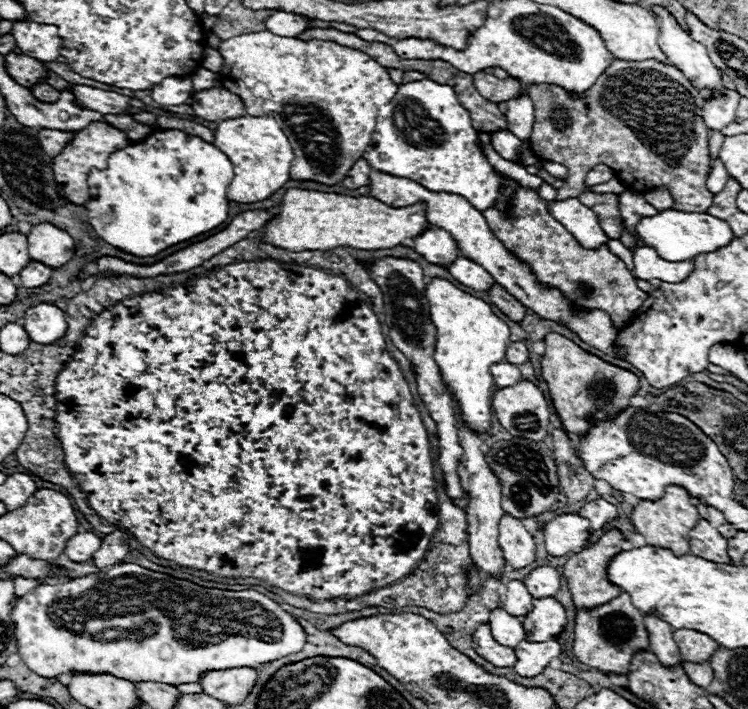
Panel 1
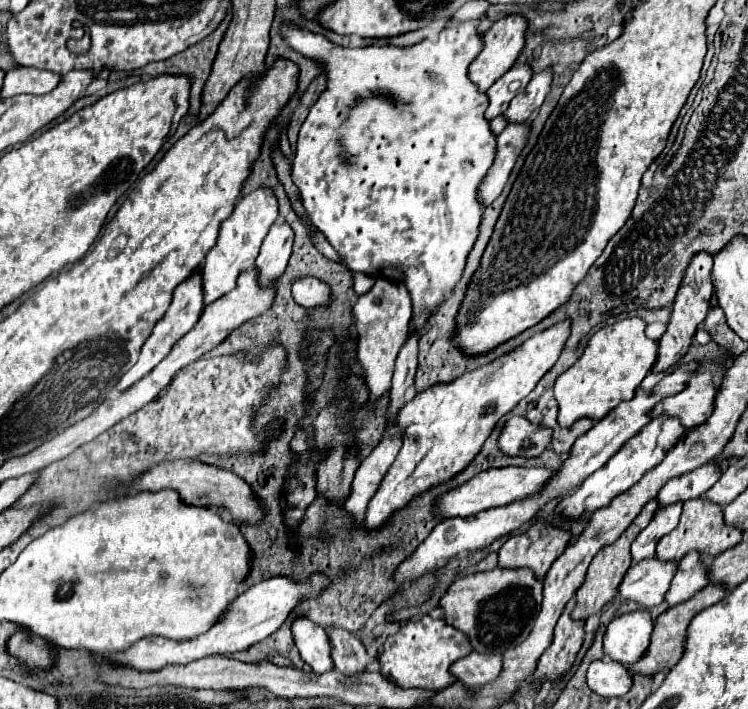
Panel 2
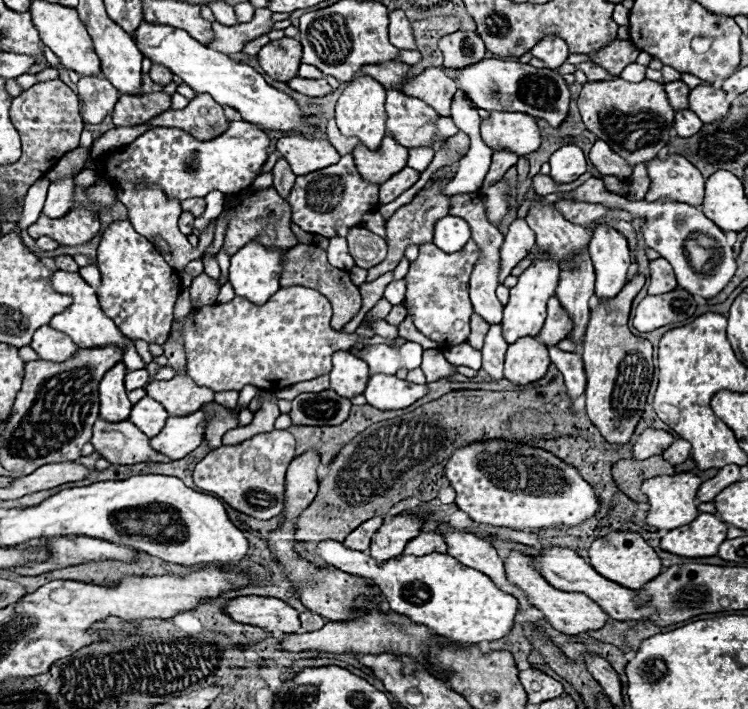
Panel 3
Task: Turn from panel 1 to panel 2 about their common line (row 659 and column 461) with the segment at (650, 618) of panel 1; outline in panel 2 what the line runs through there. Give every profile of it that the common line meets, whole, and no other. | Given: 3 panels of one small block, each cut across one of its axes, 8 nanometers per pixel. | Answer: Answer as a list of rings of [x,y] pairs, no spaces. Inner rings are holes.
[[[470,652],[468,656],[460,658],[456,664],[452,664],[452,674],[460,678],[466,686],[484,686],[492,682],[500,674],[502,656],[498,654],[478,654]]]

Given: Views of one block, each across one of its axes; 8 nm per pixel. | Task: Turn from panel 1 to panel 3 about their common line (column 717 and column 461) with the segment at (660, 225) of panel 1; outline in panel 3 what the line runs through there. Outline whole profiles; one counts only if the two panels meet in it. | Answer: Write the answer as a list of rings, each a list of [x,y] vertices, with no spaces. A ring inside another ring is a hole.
[[[444,216],[440,222],[436,222],[434,230],[434,244],[442,248],[444,252],[458,252],[464,244],[470,240],[470,226],[464,222],[464,218],[456,216]]]

